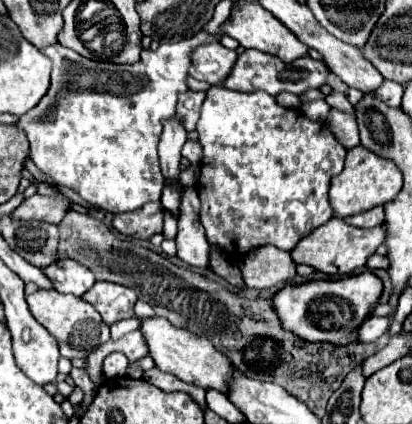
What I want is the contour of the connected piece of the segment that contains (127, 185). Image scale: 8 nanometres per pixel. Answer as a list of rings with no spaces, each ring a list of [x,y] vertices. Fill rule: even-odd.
[[[204,30],[200,34],[196,34],[194,38],[188,38],[188,40],[182,40],[182,42],[176,42],[176,44],[160,44],[158,50],[142,50],[142,58],[140,62],[136,64],[112,64],[112,62],[100,62],[100,60],[90,60],[90,58],[84,58],[80,54],[76,54],[74,50],[68,50],[64,48],[60,42],[52,44],[52,46],[46,46],[42,48],[42,54],[46,54],[48,58],[52,58],[54,62],[54,70],[52,70],[52,84],[50,84],[50,90],[46,92],[46,96],[38,102],[38,106],[34,106],[30,112],[26,112],[24,116],[20,116],[18,120],[18,126],[26,132],[28,140],[30,140],[30,160],[48,176],[52,176],[56,182],[68,186],[70,190],[74,190],[78,196],[82,196],[82,200],[106,210],[106,212],[112,212],[112,214],[122,214],[122,212],[132,212],[132,210],[138,210],[142,208],[146,202],[156,202],[160,200],[160,194],[162,194],[162,188],[164,188],[164,176],[160,172],[160,166],[158,166],[158,154],[156,154],[156,148],[158,148],[158,140],[160,140],[160,134],[162,134],[162,120],[164,118],[170,118],[174,116],[176,112],[176,102],[178,102],[178,92],[186,92],[188,86],[186,86],[186,78],[188,78],[188,68],[190,68],[190,54],[196,46],[200,44],[208,44],[208,42],[218,42],[216,36],[210,36],[206,34]]]

